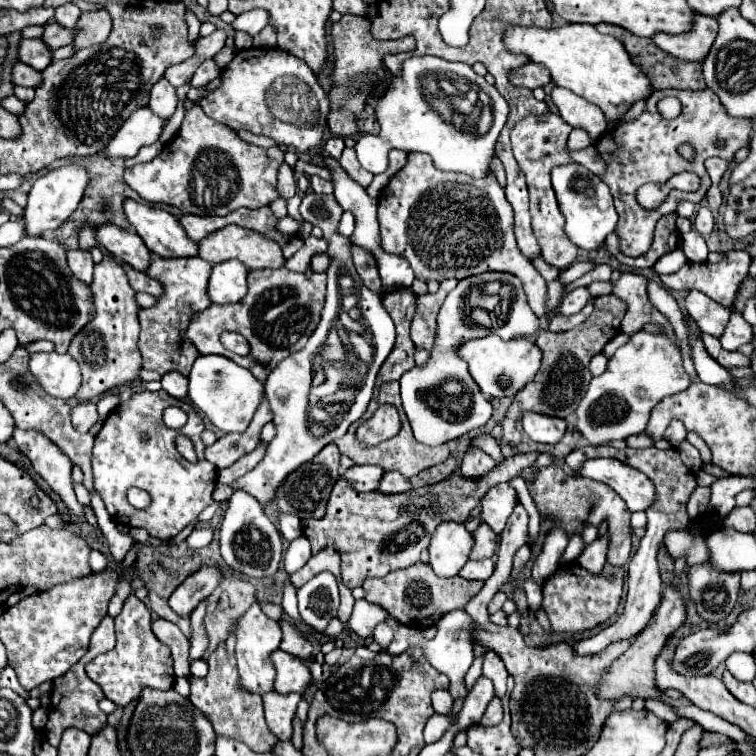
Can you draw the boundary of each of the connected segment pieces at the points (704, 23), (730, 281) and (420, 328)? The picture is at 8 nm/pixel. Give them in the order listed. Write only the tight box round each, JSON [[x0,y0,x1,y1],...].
[[652,12,718,62],[660,250,750,308],[412,278,458,350]]

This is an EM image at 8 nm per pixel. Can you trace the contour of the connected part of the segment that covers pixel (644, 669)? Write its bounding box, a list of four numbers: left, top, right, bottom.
[600,586,686,700]

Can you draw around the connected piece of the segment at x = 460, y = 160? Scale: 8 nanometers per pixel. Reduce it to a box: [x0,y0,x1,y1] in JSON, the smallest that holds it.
[356,56,508,178]

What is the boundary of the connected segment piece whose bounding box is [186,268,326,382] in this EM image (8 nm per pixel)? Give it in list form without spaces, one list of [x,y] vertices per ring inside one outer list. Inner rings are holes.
[[[286,268],[254,270],[254,272],[250,272],[250,284],[248,284],[246,296],[236,304],[210,304],[206,310],[200,310],[200,312],[192,314],[188,330],[186,330],[186,338],[198,348],[200,354],[228,356],[234,362],[238,362],[240,366],[244,364],[244,368],[252,370],[252,374],[256,374],[256,378],[260,378],[264,382],[266,376],[270,374],[270,370],[278,362],[282,362],[286,356],[294,354],[296,350],[304,348],[306,340],[310,338],[310,334],[316,330],[316,326],[320,322],[320,312],[324,308],[324,298],[326,298],[326,274],[312,274],[312,278],[306,278],[304,274],[296,274],[296,272],[290,272]],[[226,330],[238,332],[248,340],[248,344],[250,344],[250,354],[248,356],[238,356],[238,354],[226,350],[224,346],[220,346],[220,336]]]

